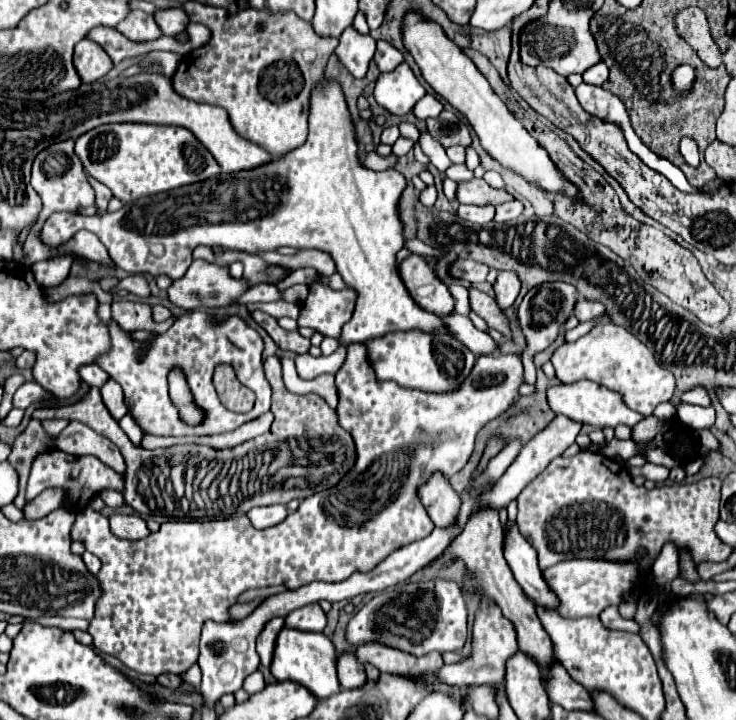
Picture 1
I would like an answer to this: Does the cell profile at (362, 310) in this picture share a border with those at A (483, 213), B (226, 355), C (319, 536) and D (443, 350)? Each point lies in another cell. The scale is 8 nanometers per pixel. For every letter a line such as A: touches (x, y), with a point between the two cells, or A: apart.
A: apart
B: apart
C: touches (356, 342)
D: touches (408, 330)

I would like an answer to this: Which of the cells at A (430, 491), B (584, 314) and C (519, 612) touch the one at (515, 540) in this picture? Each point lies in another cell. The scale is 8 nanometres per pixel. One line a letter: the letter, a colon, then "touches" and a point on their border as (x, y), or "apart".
A: apart
B: apart
C: touches (513, 573)

